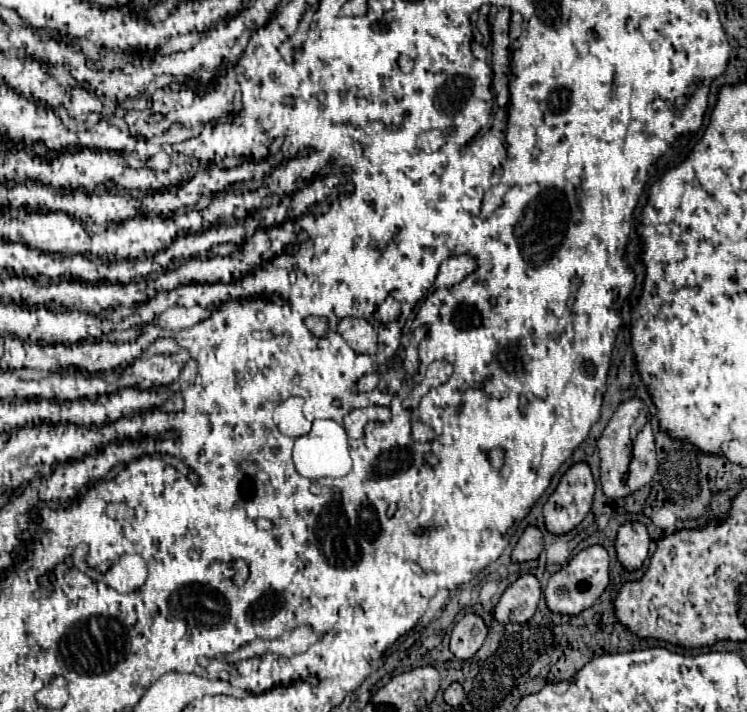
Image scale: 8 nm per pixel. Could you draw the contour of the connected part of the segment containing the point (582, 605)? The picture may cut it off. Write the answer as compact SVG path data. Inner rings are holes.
M594 545L580 551L566 567L562 567L558 573L550 577L544 597L550 611L560 615L580 615L584 609L592 607L600 599L606 587L608 587L608 553L604 547Z

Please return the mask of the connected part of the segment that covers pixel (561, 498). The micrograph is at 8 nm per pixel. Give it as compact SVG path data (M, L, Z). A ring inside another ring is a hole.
M586 463L572 465L544 505L546 529L552 535L564 535L582 523L592 509L594 489L590 467Z

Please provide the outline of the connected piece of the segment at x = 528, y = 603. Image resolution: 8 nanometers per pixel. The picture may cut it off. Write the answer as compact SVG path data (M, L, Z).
M520 575L500 597L494 617L498 623L526 623L540 601L540 583L534 575Z

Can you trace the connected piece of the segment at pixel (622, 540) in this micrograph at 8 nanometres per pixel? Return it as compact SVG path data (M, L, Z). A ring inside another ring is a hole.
M626 523L618 531L616 553L618 561L626 571L636 571L648 557L648 531L642 523Z

